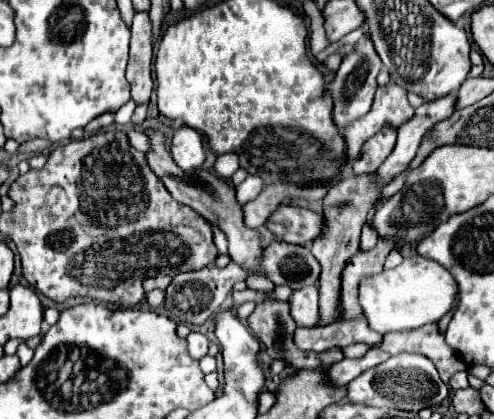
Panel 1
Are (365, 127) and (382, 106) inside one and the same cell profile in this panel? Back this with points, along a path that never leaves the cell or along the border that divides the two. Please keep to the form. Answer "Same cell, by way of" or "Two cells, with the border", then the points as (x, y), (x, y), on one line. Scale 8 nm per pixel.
Same cell, by way of (374, 115)

